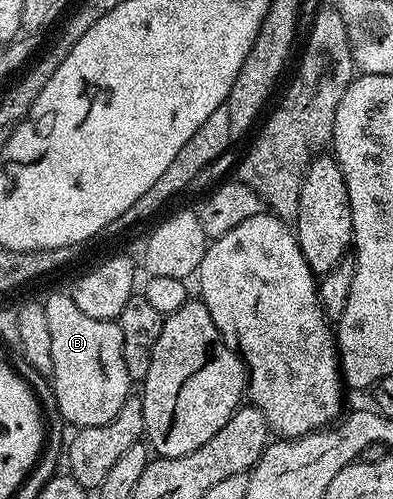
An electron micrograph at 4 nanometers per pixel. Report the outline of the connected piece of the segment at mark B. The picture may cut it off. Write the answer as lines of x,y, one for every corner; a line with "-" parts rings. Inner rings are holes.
68,292
53,293
44,298
47,311
47,327
51,330
51,384
59,403
62,422
82,425
82,430
93,431
96,425
116,422
119,407
131,396
131,382
127,375
127,363
123,363
123,335
116,320
93,319
79,311

